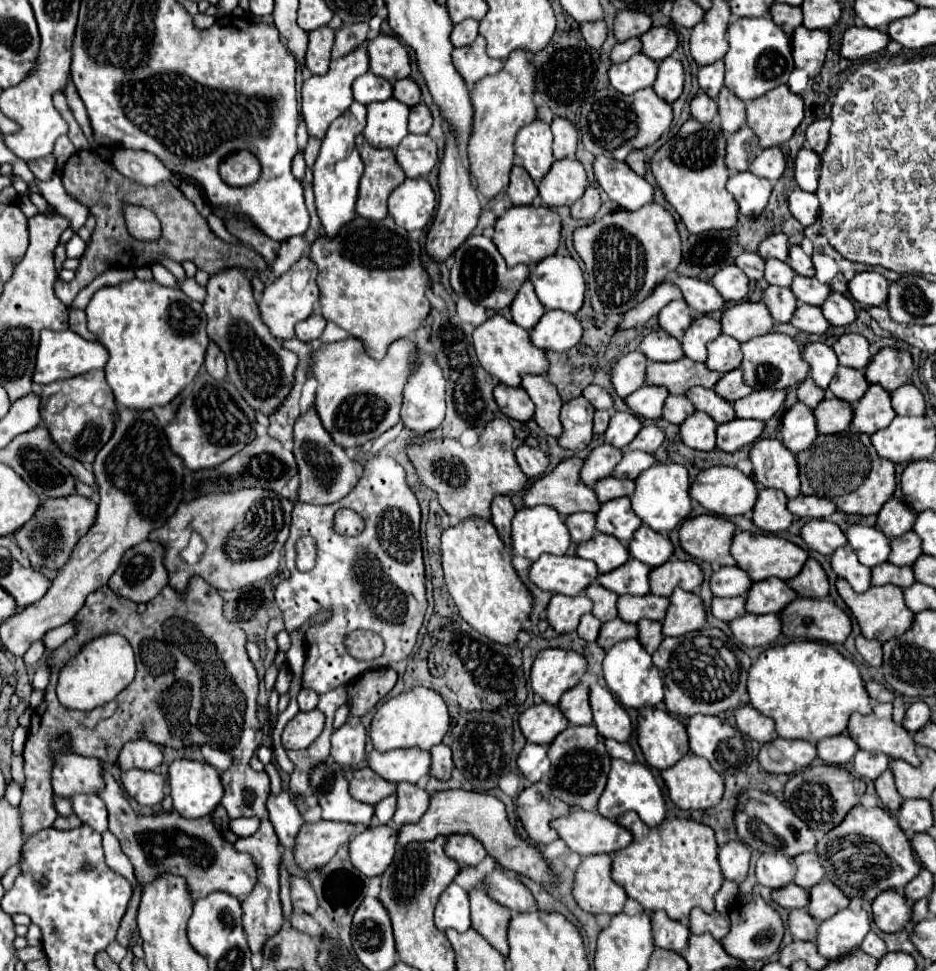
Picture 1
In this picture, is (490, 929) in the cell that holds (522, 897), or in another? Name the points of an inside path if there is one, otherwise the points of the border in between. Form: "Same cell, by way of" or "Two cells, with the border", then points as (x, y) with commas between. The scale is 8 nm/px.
Two cells, with the border (483, 881), (488, 896), (496, 900), (496, 902), (503, 904), (503, 907), (509, 908), (511, 913), (514, 914)

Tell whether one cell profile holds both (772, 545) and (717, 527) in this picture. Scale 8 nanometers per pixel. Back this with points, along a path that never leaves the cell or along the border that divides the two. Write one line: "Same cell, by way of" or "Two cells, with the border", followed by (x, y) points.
Two cells, with the border (737, 531), (730, 548), (730, 552), (732, 553), (734, 560), (736, 560), (737, 565)

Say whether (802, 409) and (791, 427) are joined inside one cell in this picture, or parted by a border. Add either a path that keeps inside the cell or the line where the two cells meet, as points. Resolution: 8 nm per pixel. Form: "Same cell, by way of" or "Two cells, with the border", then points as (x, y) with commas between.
Same cell, by way of (792, 422)

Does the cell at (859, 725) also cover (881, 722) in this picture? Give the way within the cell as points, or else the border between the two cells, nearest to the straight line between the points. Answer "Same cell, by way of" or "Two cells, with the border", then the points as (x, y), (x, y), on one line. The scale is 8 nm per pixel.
Same cell, by way of (870, 724)

